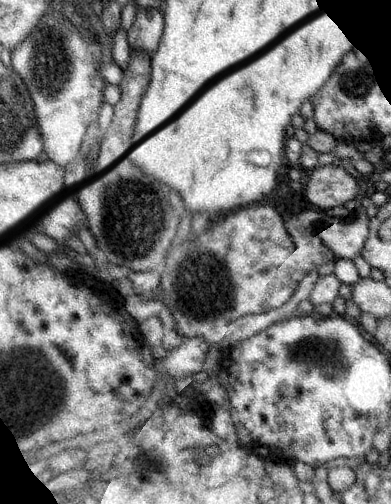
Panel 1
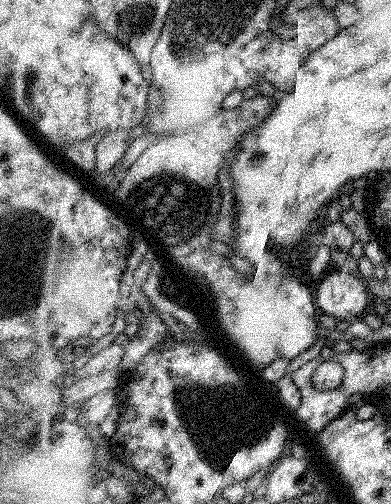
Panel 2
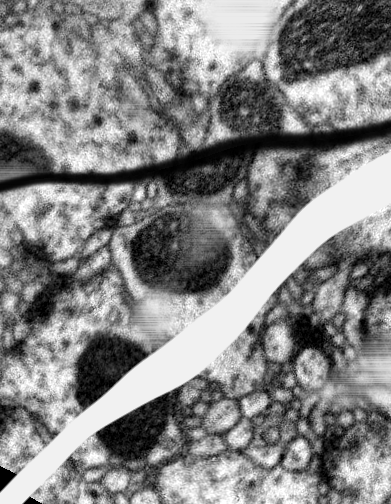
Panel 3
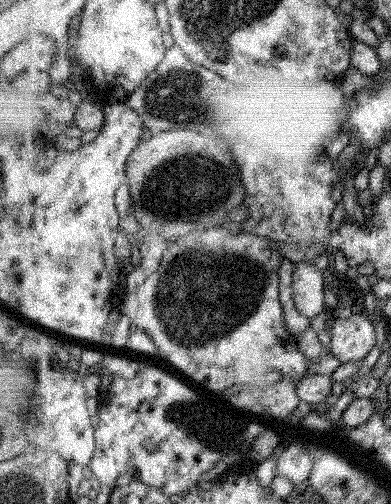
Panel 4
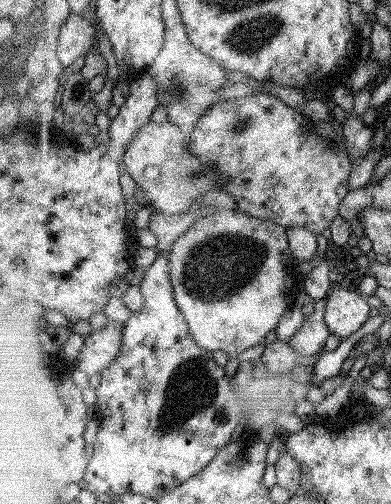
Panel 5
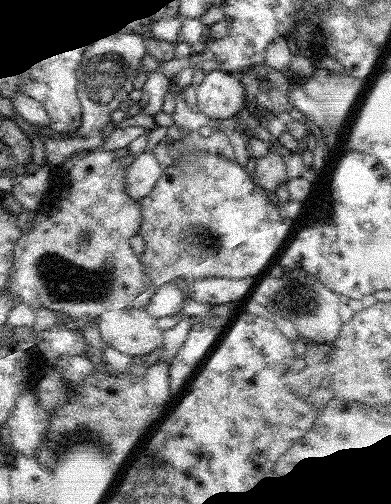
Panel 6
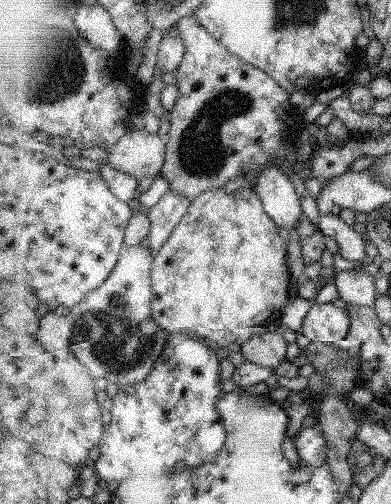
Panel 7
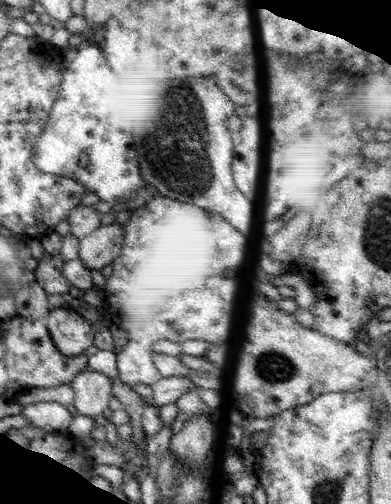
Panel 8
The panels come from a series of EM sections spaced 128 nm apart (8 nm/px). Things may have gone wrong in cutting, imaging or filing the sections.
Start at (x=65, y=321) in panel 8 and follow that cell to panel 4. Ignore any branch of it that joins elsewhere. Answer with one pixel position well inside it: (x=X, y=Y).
(x=354, y=338)

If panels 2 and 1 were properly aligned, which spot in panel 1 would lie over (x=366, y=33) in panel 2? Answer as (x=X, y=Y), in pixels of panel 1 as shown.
(x=188, y=3)

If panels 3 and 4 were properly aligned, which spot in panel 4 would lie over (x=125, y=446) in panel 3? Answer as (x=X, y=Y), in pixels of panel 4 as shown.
(x=229, y=449)

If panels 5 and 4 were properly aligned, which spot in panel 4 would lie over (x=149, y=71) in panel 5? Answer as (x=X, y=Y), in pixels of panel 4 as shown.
(x=148, y=82)

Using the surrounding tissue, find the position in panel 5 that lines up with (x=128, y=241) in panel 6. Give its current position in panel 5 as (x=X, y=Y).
(x=252, y=197)

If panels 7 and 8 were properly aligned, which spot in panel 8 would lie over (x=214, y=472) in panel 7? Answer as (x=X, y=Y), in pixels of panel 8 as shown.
(x=7, y=149)

